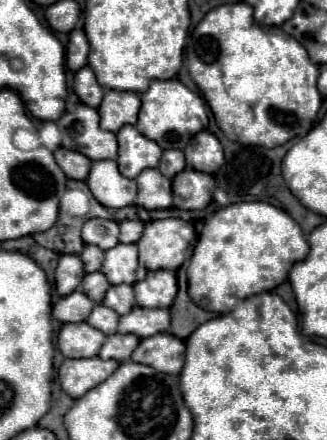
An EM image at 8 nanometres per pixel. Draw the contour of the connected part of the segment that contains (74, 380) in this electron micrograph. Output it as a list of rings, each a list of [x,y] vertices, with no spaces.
[[[99,357],[65,359],[65,363],[59,367],[61,387],[65,393],[77,399],[85,395],[89,389],[103,383],[117,367],[119,367],[119,361],[115,359],[109,359],[109,361],[103,361]]]

